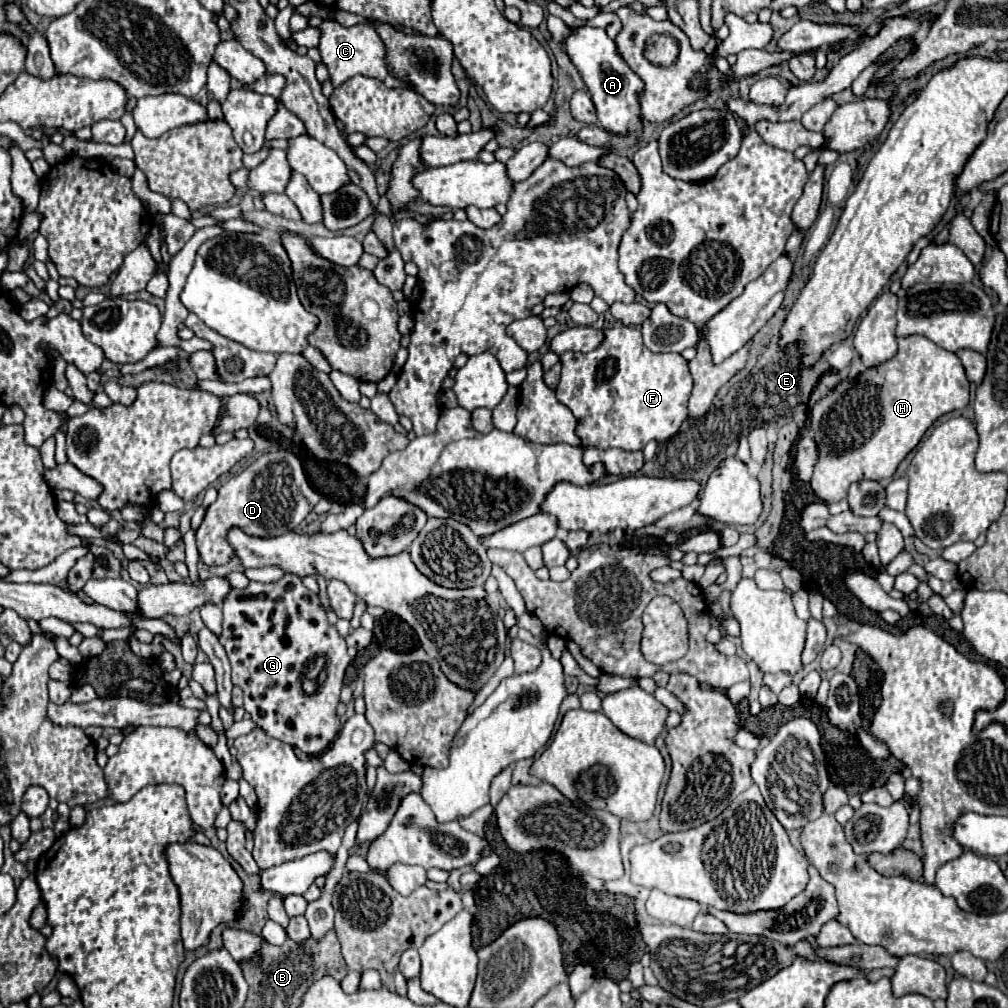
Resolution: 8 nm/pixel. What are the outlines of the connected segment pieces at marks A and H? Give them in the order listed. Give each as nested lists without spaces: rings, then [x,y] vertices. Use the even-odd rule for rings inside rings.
[[[591,27],[573,29],[573,33],[565,41],[565,51],[571,63],[583,75],[583,81],[597,107],[599,125],[613,135],[627,135],[629,127],[641,121],[641,107],[637,93],[643,89],[643,83],[619,57],[613,39],[609,39],[603,29],[591,29]]]
[[[919,335],[901,337],[899,351],[893,359],[877,367],[869,367],[857,377],[843,379],[829,395],[825,395],[821,401],[813,405],[811,433],[819,449],[815,471],[811,477],[813,493],[817,495],[817,499],[831,505],[845,499],[849,485],[855,481],[891,479],[897,471],[897,465],[907,457],[911,449],[917,447],[917,443],[921,441],[925,431],[937,421],[937,417],[951,413],[955,409],[963,409],[967,403],[969,403],[969,381],[965,377],[965,369],[959,357],[951,351],[937,347],[933,341],[925,337]]]

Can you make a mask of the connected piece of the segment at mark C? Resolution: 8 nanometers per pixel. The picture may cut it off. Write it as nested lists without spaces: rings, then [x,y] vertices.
[[[323,21],[321,31],[323,31],[323,35],[321,35],[321,43],[319,43],[319,53],[321,53],[323,63],[329,69],[329,75],[333,79],[335,87],[339,87],[341,83],[345,83],[347,79],[351,79],[355,75],[367,75],[367,77],[381,79],[387,87],[409,87],[407,81],[393,77],[393,73],[387,69],[387,63],[385,63],[387,49],[373,25],[341,27],[339,23]]]

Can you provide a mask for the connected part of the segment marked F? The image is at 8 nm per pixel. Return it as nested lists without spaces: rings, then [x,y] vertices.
[[[635,327],[605,329],[605,341],[591,353],[561,353],[561,381],[557,387],[557,399],[567,405],[579,419],[577,435],[583,445],[599,449],[619,447],[625,451],[639,451],[651,439],[665,441],[673,437],[681,423],[687,419],[687,399],[693,389],[687,361],[679,353],[651,353],[641,339],[641,331]]]

